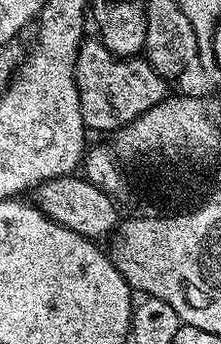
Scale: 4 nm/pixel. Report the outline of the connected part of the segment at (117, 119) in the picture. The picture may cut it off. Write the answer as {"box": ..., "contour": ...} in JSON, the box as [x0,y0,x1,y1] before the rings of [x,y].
{"box":[75,38,169,133],"contour":[[[98,38],[84,39],[79,45],[75,78],[77,90],[80,92],[81,114],[84,115],[86,127],[92,133],[114,133],[169,96],[168,81],[146,58],[113,56]]]}

